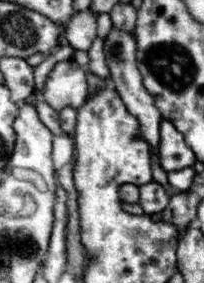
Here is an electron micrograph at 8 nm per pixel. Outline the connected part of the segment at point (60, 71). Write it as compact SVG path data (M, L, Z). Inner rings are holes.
M73 59L57 63L47 77L43 99L55 111L65 107L79 109L87 101L87 81L85 71Z

